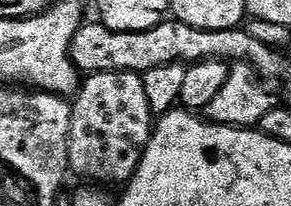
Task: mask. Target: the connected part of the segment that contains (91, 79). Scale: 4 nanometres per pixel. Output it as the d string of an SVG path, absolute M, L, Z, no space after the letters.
M96 71L87 74L73 96L70 108L70 132L66 138L66 162L71 172L94 185L125 185L136 173L152 130L152 112L144 97L142 76L136 71Z

